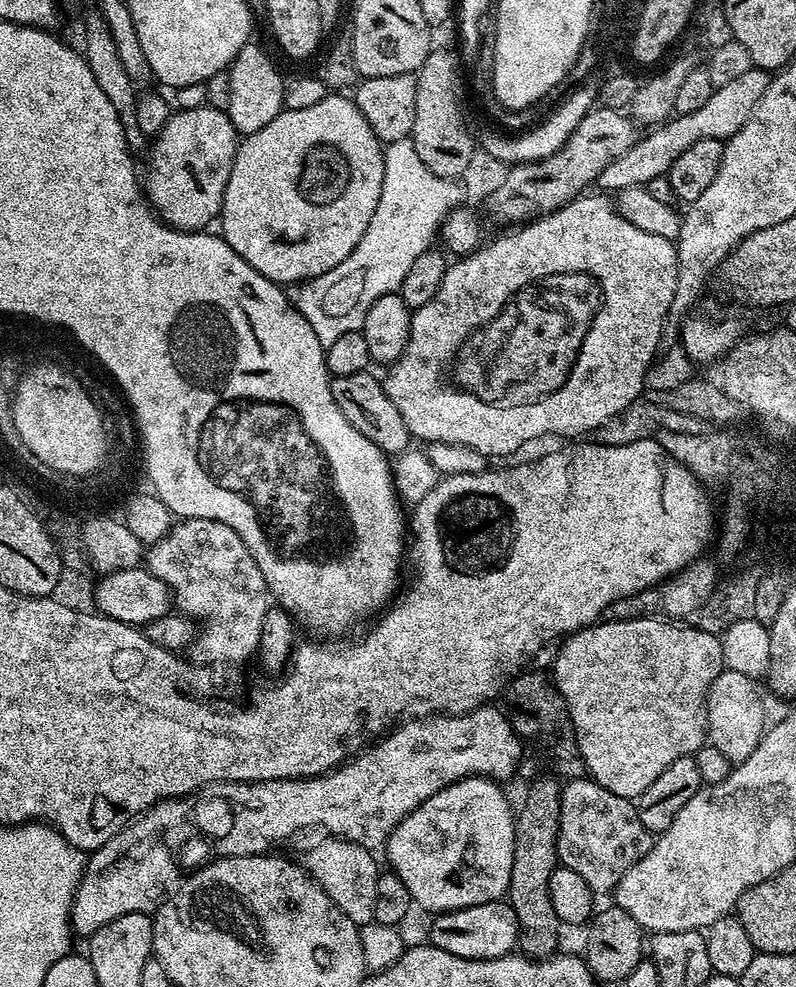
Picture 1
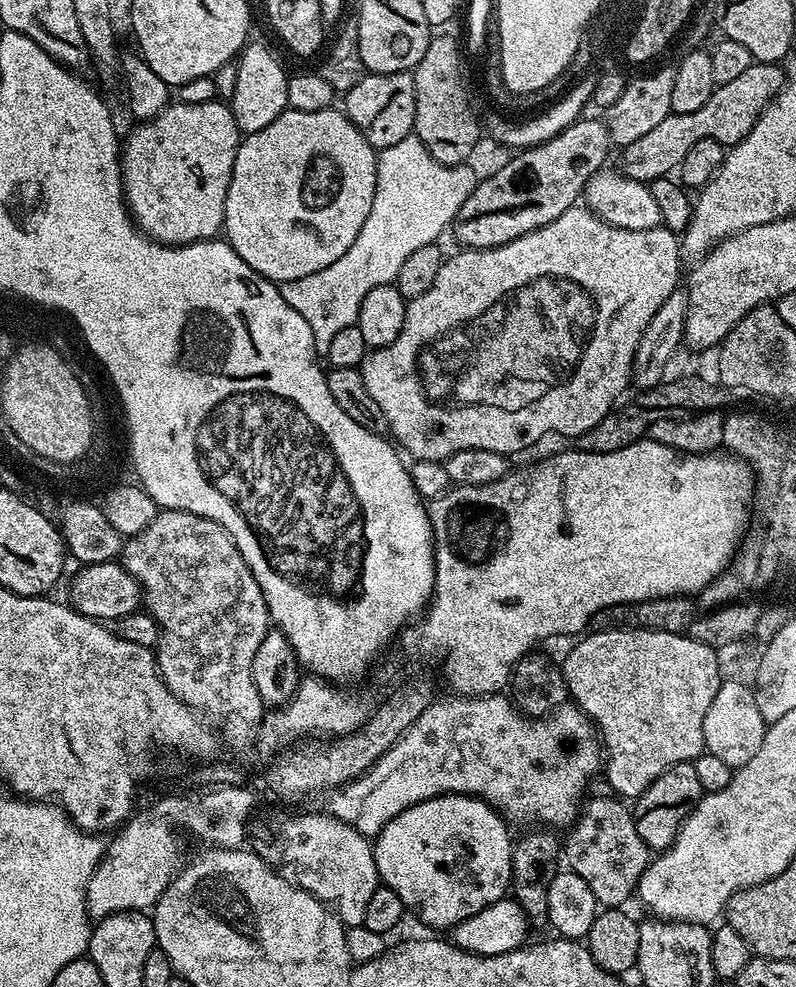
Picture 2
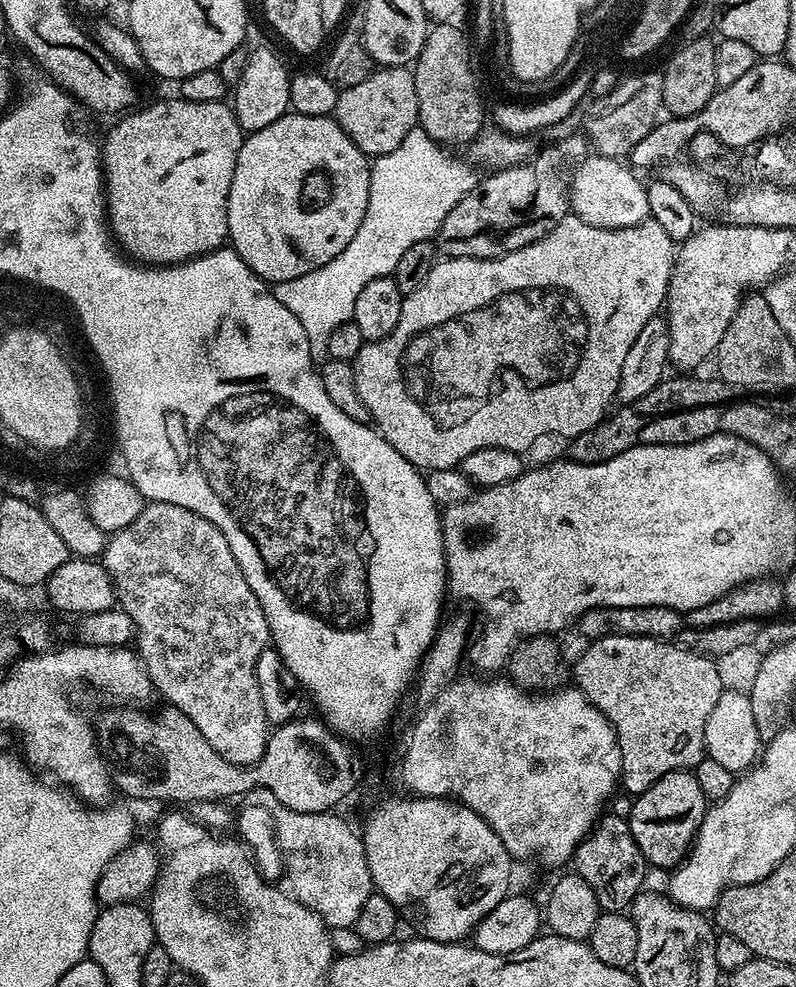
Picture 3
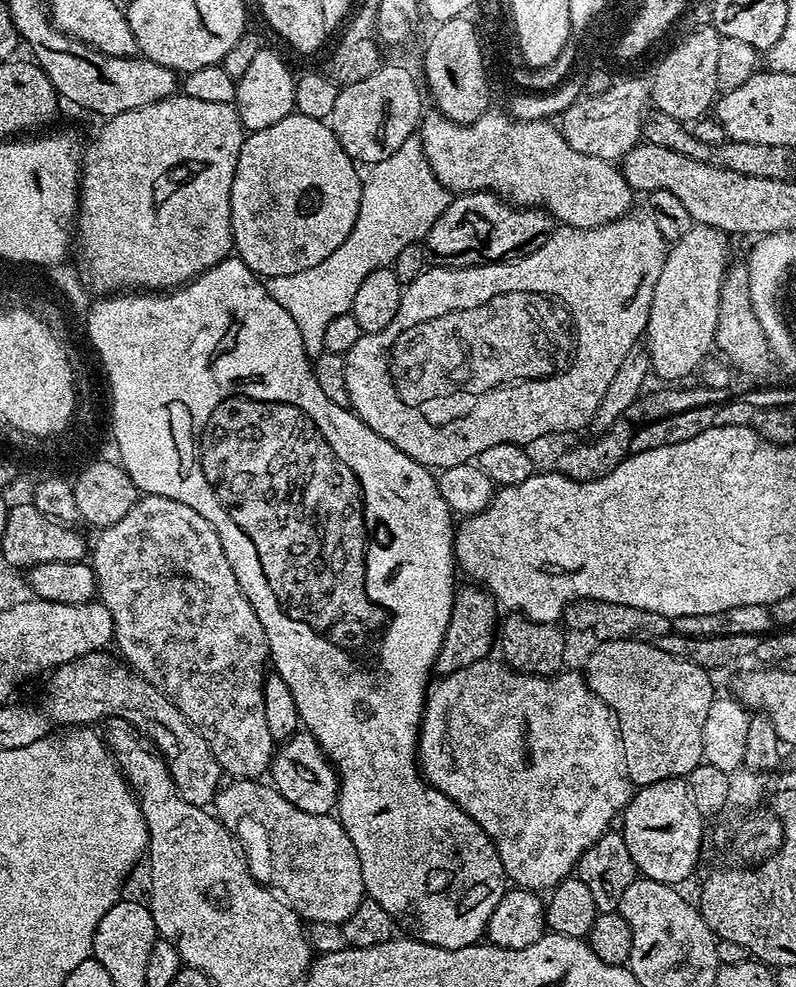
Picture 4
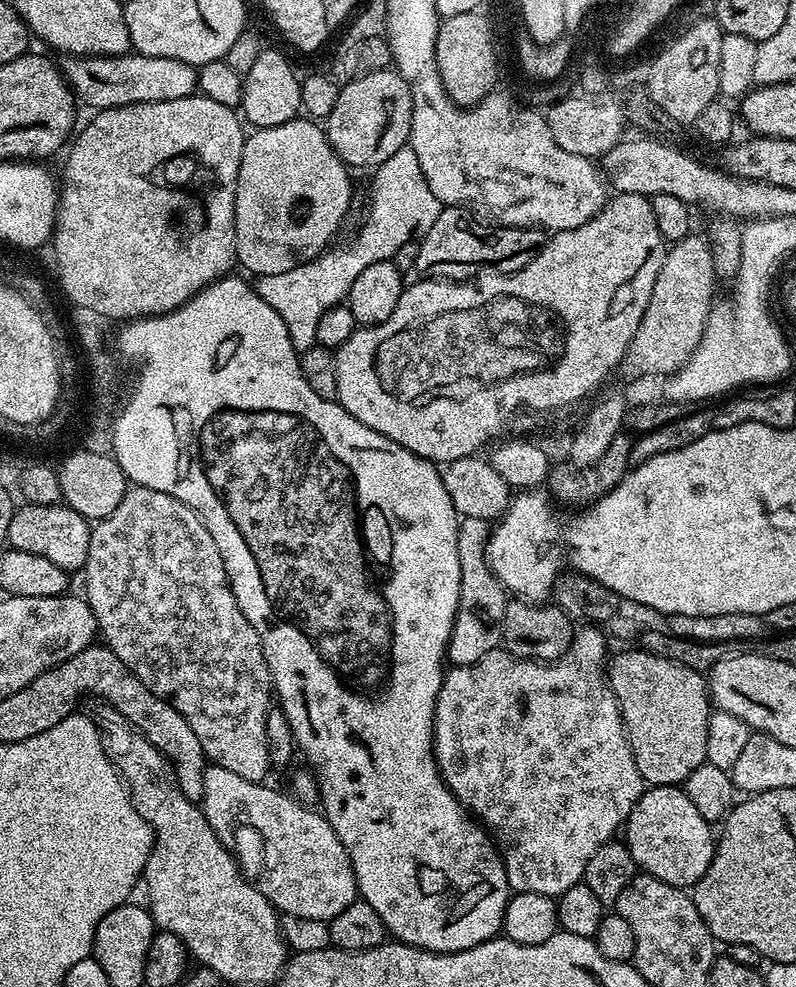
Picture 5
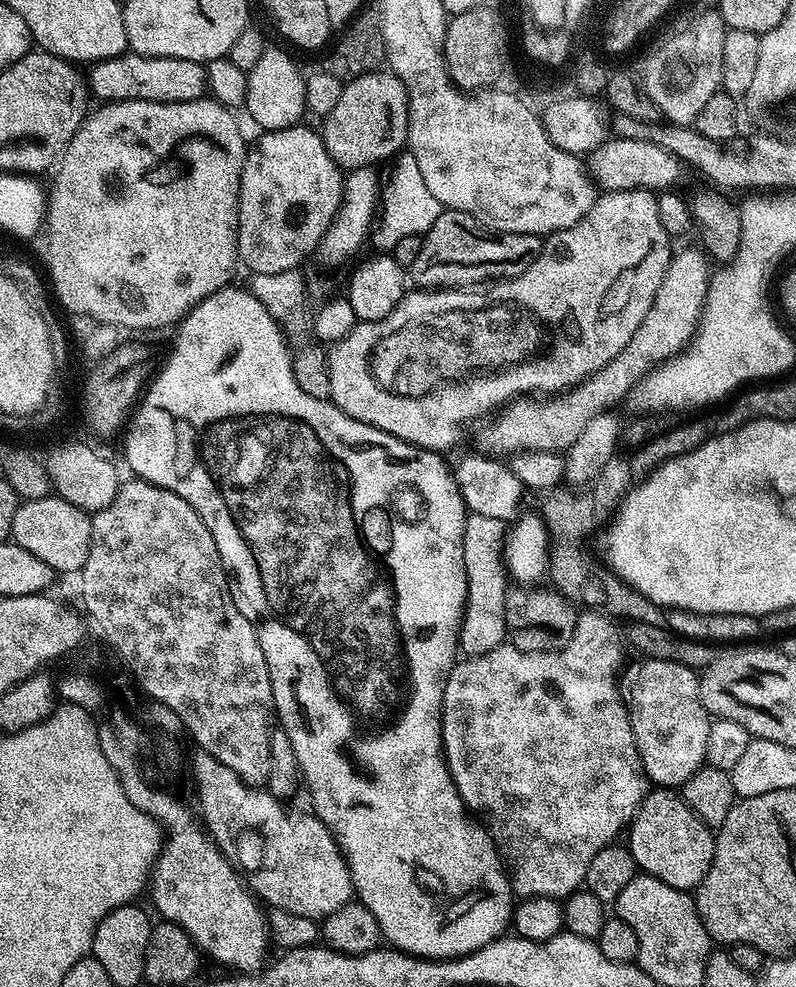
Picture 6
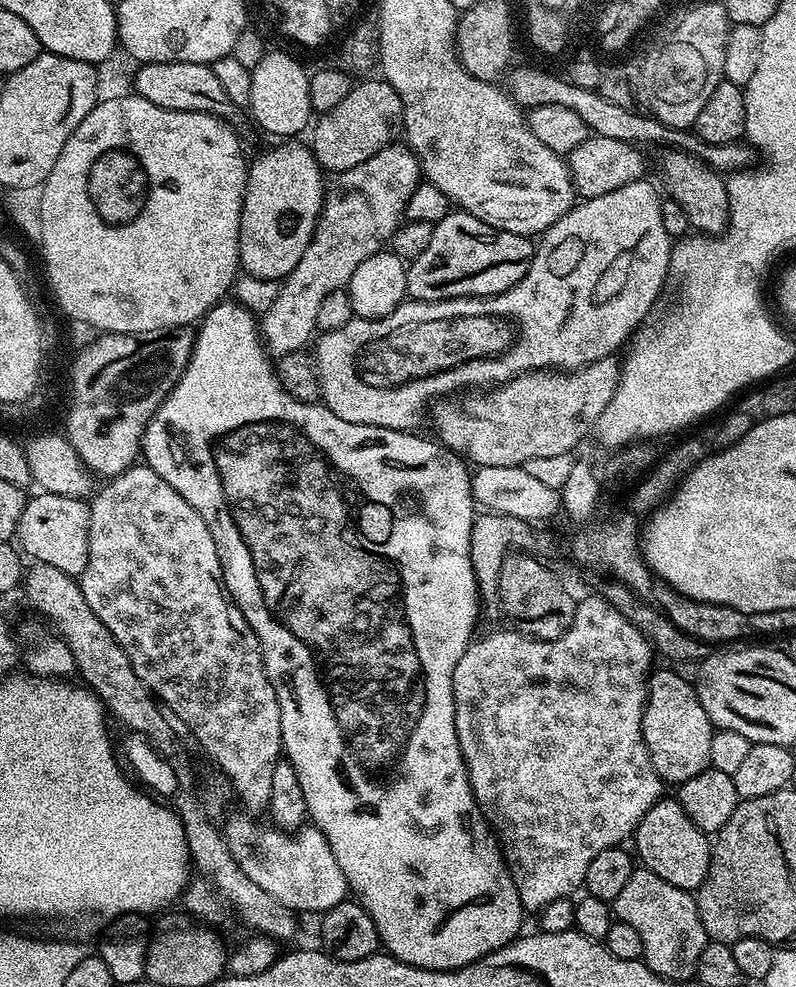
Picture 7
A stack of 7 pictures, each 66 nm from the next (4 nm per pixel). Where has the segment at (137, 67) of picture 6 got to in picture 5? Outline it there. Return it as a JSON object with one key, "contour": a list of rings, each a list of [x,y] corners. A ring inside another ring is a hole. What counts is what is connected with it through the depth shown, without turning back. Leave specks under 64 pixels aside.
{"contour":[[[139,54],[122,56],[69,56],[63,57],[64,79],[72,85],[72,91],[92,110],[121,108],[127,104],[146,102],[170,102],[174,98],[186,98],[198,88],[197,65],[178,62],[178,58],[154,58]]]}

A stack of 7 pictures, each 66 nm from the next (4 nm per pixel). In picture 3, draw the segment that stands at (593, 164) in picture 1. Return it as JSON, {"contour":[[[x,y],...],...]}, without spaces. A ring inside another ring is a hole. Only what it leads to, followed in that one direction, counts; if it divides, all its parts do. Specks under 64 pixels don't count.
{"contour":[[[583,135],[568,136],[561,144],[553,148],[544,148],[521,160],[518,164],[512,164],[508,168],[493,171],[492,176],[481,179],[474,190],[464,193],[462,202],[446,214],[442,222],[438,236],[439,239],[448,240],[444,244],[445,253],[448,256],[473,256],[489,260],[500,258],[510,254],[514,250],[522,250],[522,246],[538,244],[542,238],[550,234],[550,230],[561,227],[570,216],[570,173],[574,165],[581,158],[587,157],[590,145]]]}

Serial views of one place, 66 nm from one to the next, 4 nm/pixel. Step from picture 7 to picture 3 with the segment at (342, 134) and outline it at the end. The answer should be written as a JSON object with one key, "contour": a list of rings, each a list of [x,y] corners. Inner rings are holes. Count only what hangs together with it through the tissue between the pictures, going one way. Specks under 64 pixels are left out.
{"contour":[[[377,67],[366,82],[358,82],[358,86],[340,92],[334,118],[365,156],[375,158],[390,154],[390,150],[398,147],[402,138],[418,124],[418,95],[415,94],[413,73],[407,67]]]}

